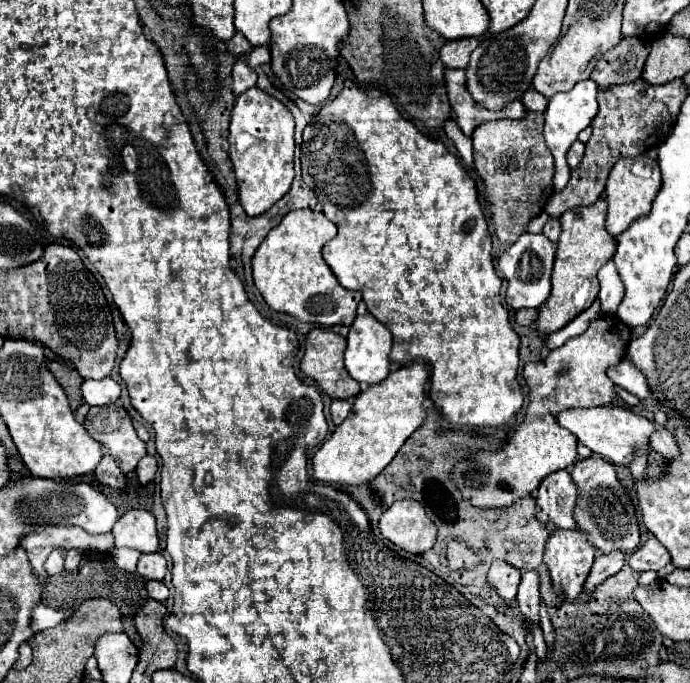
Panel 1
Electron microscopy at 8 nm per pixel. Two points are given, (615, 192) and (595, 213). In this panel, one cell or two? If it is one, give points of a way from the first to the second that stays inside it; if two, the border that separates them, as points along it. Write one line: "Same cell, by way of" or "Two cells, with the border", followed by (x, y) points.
Two cells, with the border (603, 197), (606, 199), (607, 202), (606, 228), (608, 229), (608, 232), (612, 234), (612, 236), (616, 237)

